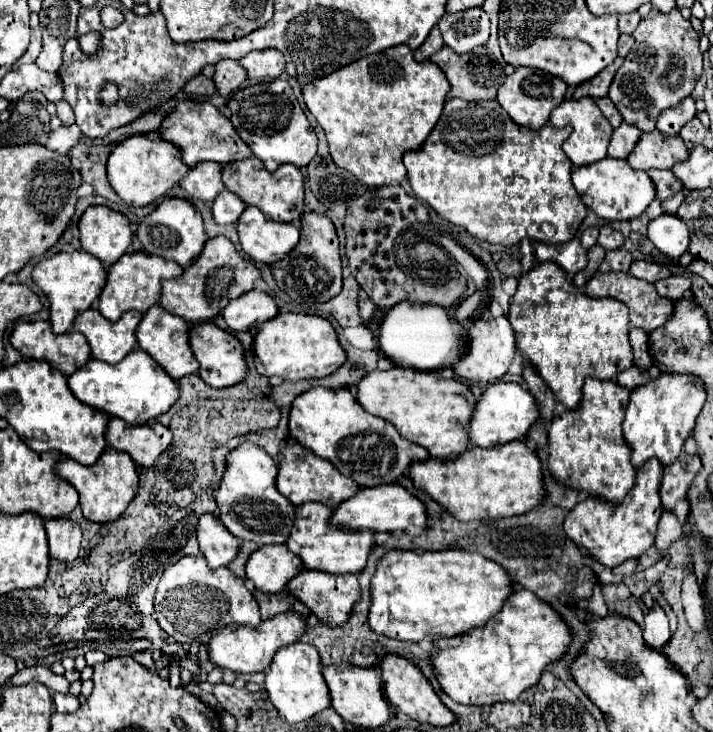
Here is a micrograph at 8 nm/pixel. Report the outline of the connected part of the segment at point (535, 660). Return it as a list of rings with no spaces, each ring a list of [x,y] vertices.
[[[519,590],[507,598],[501,612],[483,630],[469,630],[461,636],[437,640],[433,668],[441,688],[459,704],[483,706],[507,702],[533,688],[543,670],[569,650],[571,638],[573,632],[559,612],[539,596],[533,596],[533,592]]]

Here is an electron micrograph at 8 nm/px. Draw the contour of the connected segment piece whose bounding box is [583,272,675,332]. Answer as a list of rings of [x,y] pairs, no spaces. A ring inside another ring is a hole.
[[[597,272],[583,288],[583,292],[587,296],[593,296],[593,298],[601,298],[601,296],[613,296],[621,302],[627,304],[629,308],[629,320],[631,320],[631,326],[637,326],[637,328],[643,328],[645,332],[653,332],[655,328],[663,326],[671,314],[673,314],[673,304],[675,302],[669,302],[665,300],[663,296],[657,296],[657,290],[651,282],[647,280],[639,280],[635,276],[629,276],[627,272]]]

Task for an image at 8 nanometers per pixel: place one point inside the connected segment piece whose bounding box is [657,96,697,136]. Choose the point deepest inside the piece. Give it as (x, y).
(673, 119)

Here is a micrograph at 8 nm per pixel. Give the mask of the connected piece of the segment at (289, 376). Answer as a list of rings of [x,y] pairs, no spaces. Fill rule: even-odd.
[[[279,312],[273,320],[267,320],[259,326],[255,336],[255,368],[263,376],[281,376],[283,380],[305,380],[305,378],[325,378],[341,364],[345,364],[347,356],[339,344],[339,338],[331,326],[331,322],[323,316],[307,316],[293,312]]]

